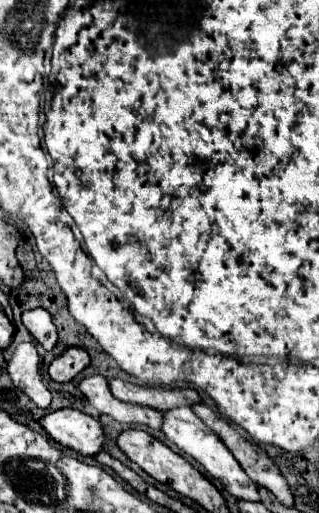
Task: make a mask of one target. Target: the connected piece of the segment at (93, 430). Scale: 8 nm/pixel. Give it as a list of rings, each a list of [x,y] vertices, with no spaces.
[[[56,410],[40,420],[40,426],[50,438],[66,448],[80,452],[82,456],[94,456],[102,450],[104,430],[102,424],[80,410]]]

